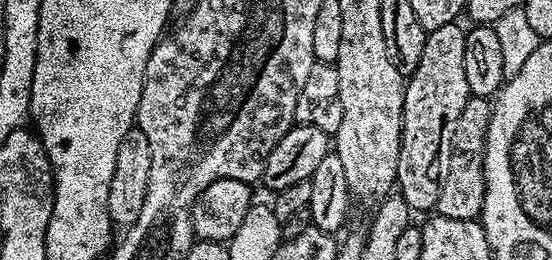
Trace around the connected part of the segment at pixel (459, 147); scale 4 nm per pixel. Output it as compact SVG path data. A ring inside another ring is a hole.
M469 98L462 117L458 117L456 134L444 172L444 185L436 209L451 219L481 218L485 210L485 152L489 142L494 107L488 99Z

